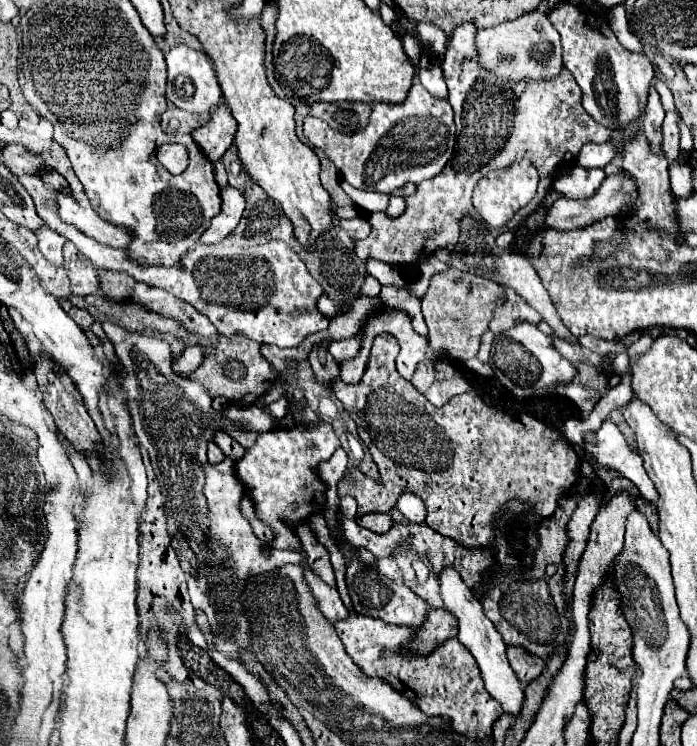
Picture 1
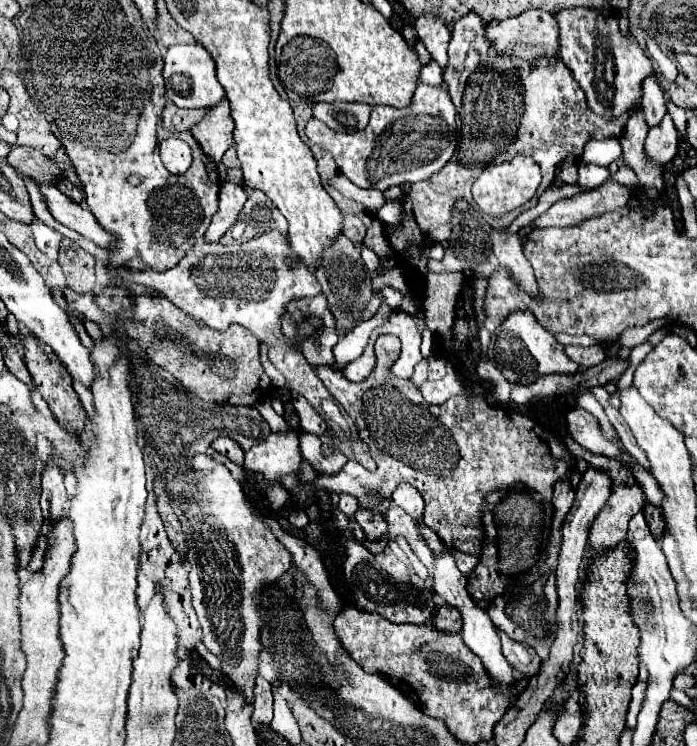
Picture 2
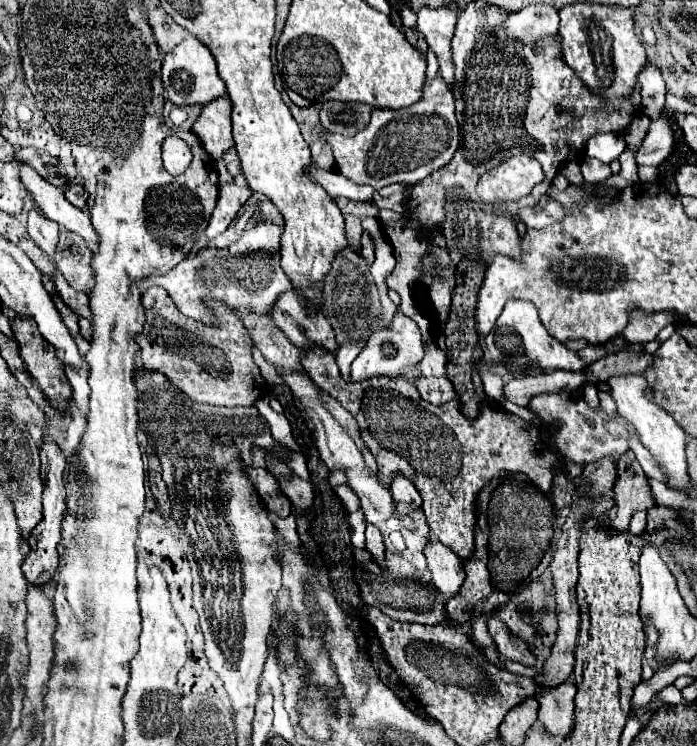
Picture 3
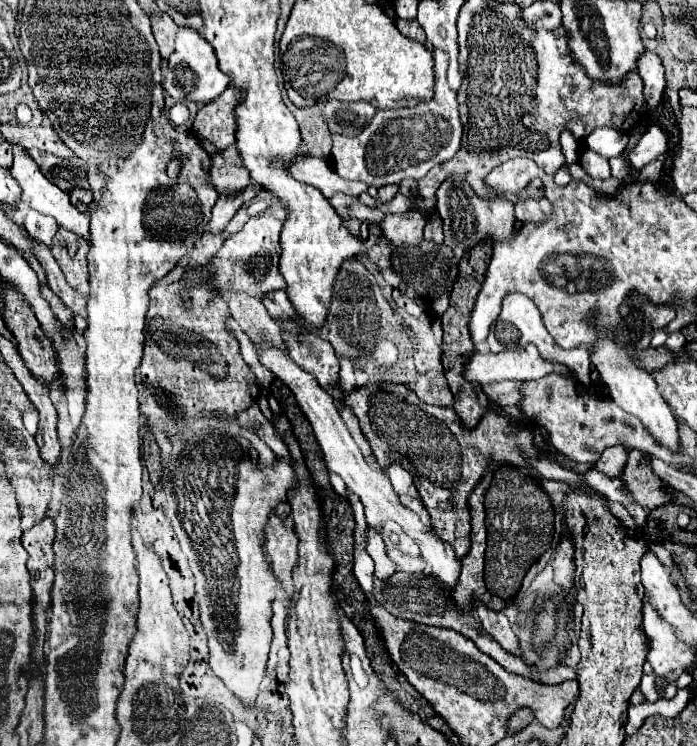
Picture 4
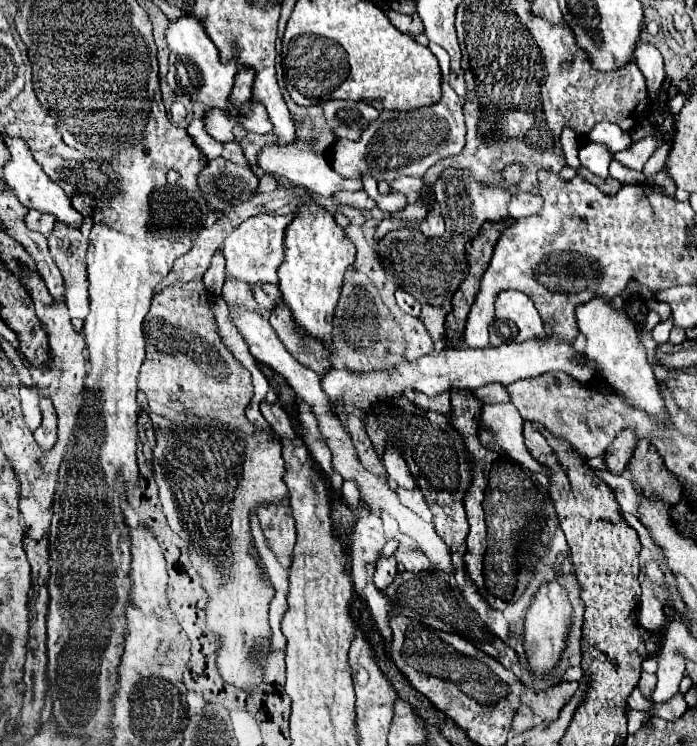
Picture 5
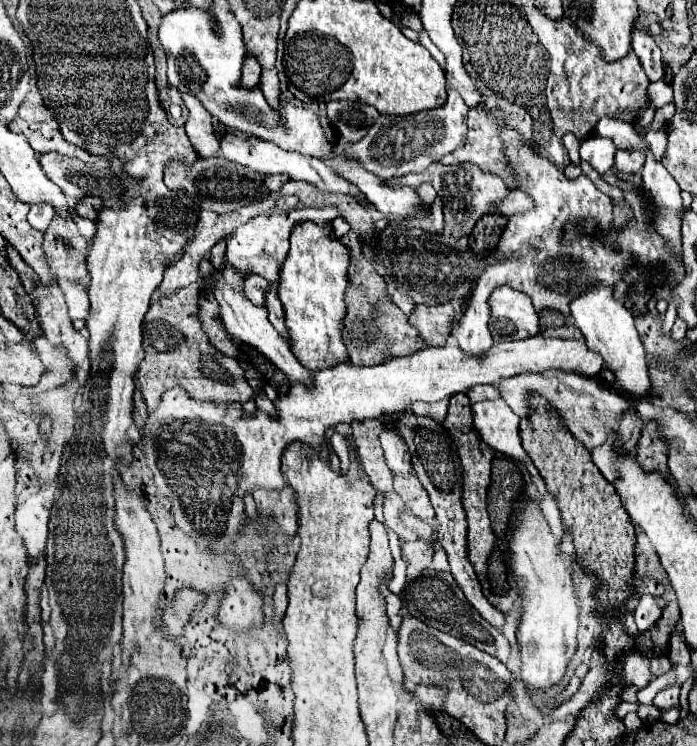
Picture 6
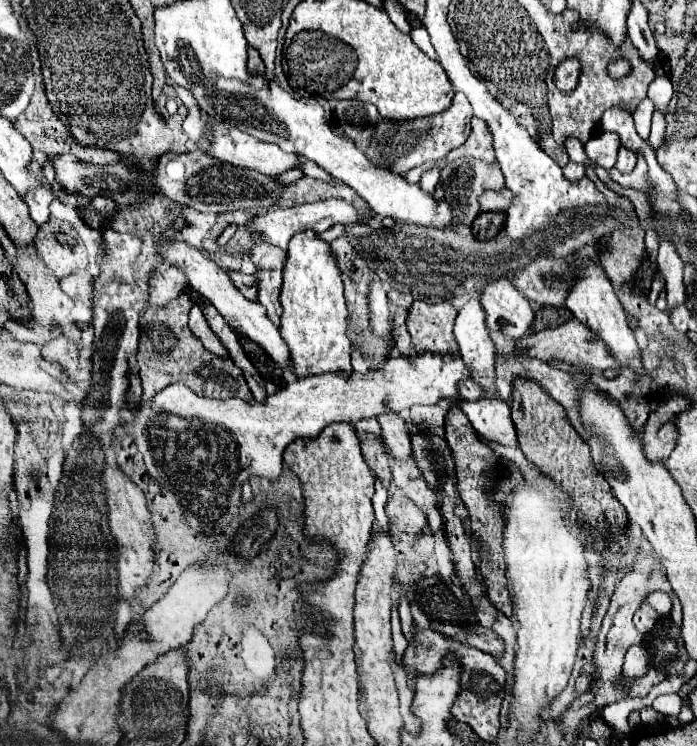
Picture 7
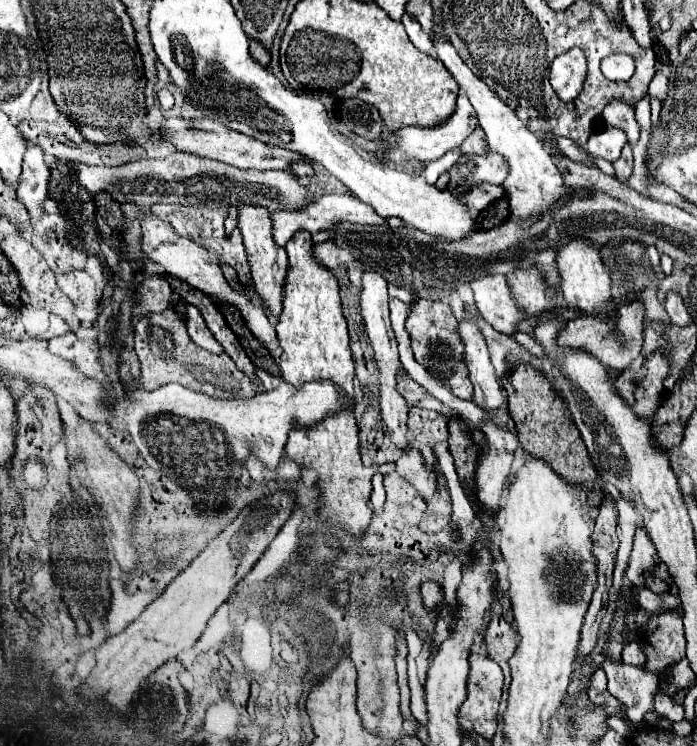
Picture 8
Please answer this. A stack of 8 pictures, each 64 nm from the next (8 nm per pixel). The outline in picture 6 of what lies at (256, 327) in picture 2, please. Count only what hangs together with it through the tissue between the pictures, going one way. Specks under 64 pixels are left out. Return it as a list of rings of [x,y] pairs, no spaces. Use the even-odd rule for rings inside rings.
[[[302,208],[302,210],[288,210],[280,214],[260,214],[250,218],[246,224],[238,226],[226,242],[226,260],[234,268],[234,272],[242,276],[258,274],[266,278],[270,284],[278,280],[280,264],[286,260],[286,242],[290,238],[290,230],[300,224],[302,220],[312,220],[316,224],[330,224],[340,212],[336,208]]]

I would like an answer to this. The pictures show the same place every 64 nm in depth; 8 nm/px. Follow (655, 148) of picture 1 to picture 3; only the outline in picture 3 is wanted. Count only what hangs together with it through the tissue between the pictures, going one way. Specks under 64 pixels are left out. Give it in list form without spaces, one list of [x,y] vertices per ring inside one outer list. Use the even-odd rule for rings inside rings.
[[[648,62],[646,68],[638,76],[638,84],[640,84],[640,94],[642,94],[642,112],[650,120],[658,120],[660,114],[664,112],[664,96],[666,96],[660,70]]]

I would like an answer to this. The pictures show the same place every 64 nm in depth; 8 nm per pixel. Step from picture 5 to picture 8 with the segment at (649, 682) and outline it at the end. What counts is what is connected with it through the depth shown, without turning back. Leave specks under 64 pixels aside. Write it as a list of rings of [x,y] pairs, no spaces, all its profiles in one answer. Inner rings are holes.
[[[632,642],[632,644],[628,644],[628,646],[622,650],[622,660],[624,660],[626,664],[636,664],[636,668],[642,668],[644,662],[646,662],[646,656],[644,656],[640,644]]]

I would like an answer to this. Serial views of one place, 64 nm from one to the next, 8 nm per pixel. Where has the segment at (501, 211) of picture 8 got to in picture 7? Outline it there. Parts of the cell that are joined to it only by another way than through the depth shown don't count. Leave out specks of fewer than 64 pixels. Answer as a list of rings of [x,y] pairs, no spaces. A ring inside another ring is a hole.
[[[482,212],[472,224],[472,234],[478,240],[492,240],[504,230],[504,224],[506,224],[506,214],[502,214],[502,212]]]

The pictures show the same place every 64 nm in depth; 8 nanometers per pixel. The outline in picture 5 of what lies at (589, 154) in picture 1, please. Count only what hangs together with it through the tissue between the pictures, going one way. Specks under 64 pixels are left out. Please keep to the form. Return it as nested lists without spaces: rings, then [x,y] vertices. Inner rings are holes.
[[[600,122],[600,124],[596,124],[596,128],[590,132],[588,140],[596,142],[596,144],[604,144],[608,148],[608,152],[612,152],[612,154],[616,154],[620,150],[626,150],[632,144],[630,134],[624,132],[624,130],[620,130],[612,122]]]

